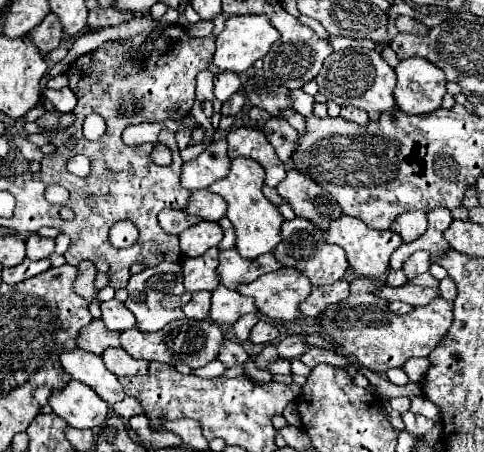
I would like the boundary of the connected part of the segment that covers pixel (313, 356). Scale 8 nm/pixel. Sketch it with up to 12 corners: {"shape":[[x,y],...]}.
{"shape":[[308,347],[300,361],[309,366],[332,363],[346,367],[344,355]]}

